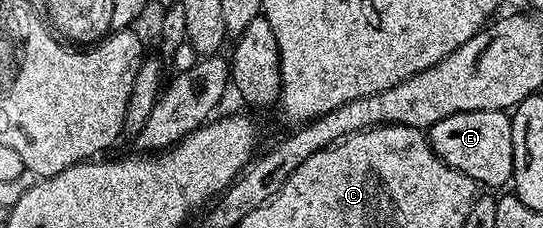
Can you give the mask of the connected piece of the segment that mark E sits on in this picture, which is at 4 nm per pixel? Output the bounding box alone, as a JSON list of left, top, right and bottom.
[426,109,514,189]

